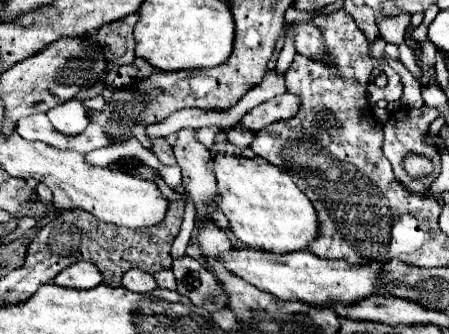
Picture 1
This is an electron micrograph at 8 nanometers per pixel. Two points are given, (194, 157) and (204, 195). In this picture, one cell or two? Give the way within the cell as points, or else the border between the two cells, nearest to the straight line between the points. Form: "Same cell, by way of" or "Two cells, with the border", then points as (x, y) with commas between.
Same cell, by way of (198, 176)

